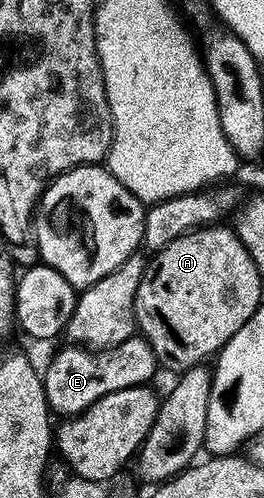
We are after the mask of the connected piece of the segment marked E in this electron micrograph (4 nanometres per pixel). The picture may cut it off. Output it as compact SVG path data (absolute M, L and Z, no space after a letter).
M132 337L121 341L121 345L113 345L112 347L104 347L99 349L88 349L82 345L66 345L47 363L47 368L42 368L41 378L43 380L43 388L45 389L45 397L47 405L52 412L59 417L74 417L82 415L89 409L89 405L93 405L101 397L105 397L109 393L117 393L117 389L129 389L130 387L142 387L150 384L151 378L157 372L157 364L153 349L142 337Z

